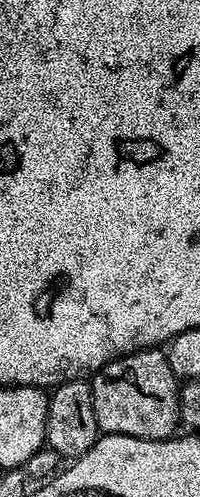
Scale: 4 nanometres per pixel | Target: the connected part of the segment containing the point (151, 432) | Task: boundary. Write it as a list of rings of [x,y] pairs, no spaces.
[[[140,350],[109,362],[92,375],[95,420],[102,435],[122,434],[147,440],[174,437],[181,422],[179,380],[171,372],[166,351]]]

